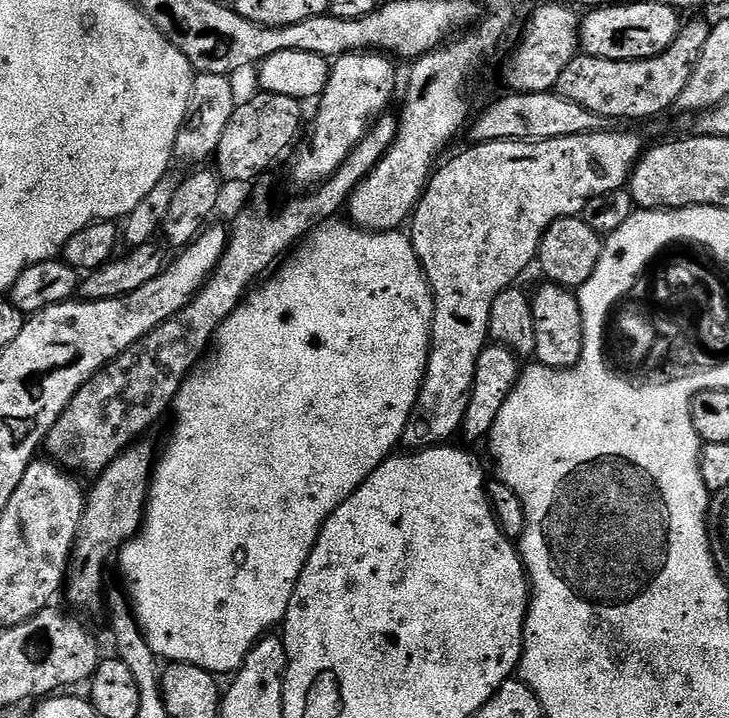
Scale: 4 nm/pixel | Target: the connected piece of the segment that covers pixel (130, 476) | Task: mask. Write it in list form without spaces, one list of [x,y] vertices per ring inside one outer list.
[[[145,442],[129,446],[106,470],[95,477],[96,485],[87,493],[84,517],[76,532],[76,543],[66,567],[66,592],[76,608],[101,607],[100,583],[104,580],[104,566],[114,553],[123,548],[144,523],[144,507],[148,504],[148,485],[152,483],[154,455]]]

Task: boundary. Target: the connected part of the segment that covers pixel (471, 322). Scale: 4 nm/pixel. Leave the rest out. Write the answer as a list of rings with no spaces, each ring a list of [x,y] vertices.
[[[587,132],[553,140],[495,140],[472,144],[465,152],[433,171],[424,194],[410,217],[410,239],[424,277],[432,290],[432,349],[424,384],[406,422],[403,447],[408,450],[438,448],[460,431],[470,402],[478,354],[489,343],[490,306],[504,288],[513,287],[528,267],[533,267],[540,240],[556,220],[580,216],[590,198],[625,187],[646,144],[636,132]]]

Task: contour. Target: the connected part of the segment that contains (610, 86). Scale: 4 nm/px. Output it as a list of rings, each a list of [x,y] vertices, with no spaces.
[[[692,20],[681,27],[678,38],[662,54],[645,60],[599,60],[593,56],[577,54],[562,70],[562,78],[558,78],[554,89],[556,95],[570,102],[578,102],[578,106],[586,106],[595,116],[608,120],[648,120],[651,116],[660,116],[669,107],[675,105],[682,90],[686,90],[686,82],[690,82],[690,74],[694,74],[694,66],[702,54],[702,46],[706,46],[709,25],[700,20]]]

